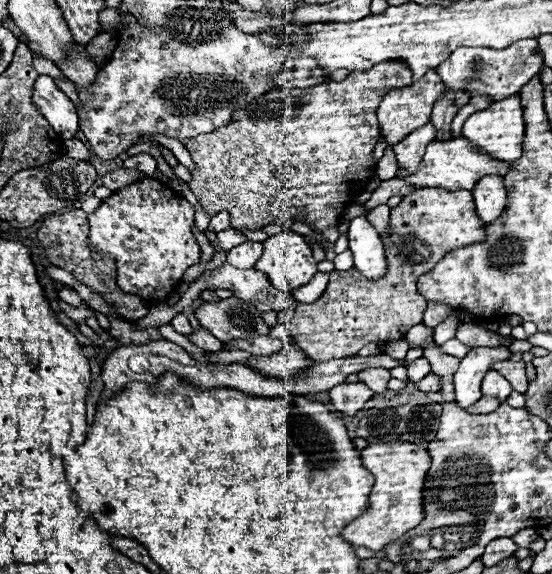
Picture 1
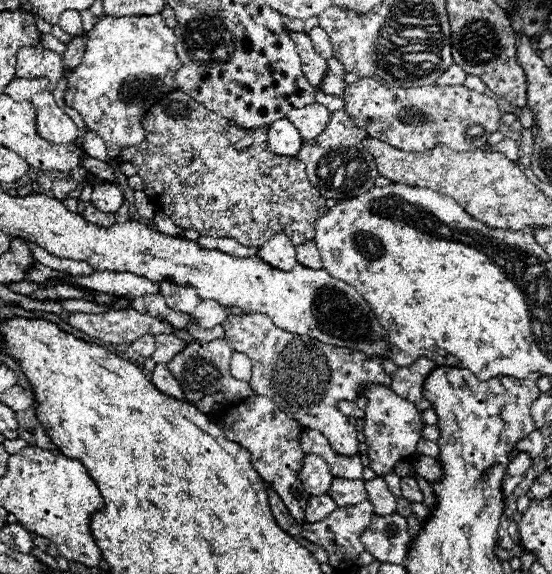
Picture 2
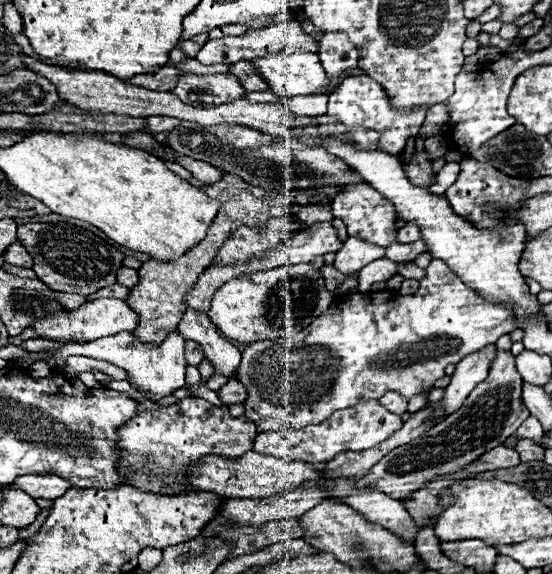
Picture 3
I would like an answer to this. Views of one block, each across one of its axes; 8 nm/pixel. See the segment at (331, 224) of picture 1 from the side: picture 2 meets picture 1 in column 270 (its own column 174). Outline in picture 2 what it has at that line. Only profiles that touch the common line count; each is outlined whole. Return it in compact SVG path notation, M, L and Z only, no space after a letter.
M182 90L170 92L162 98L146 118L142 118L146 142L126 150L120 162L130 162L144 182L146 196L162 210L176 226L194 228L200 236L234 238L242 246L262 246L274 232L284 232L292 244L313 240L316 220L326 214L326 200L306 178L306 168L294 156L274 156L268 150L268 126L242 130L234 122L210 112L200 102Z

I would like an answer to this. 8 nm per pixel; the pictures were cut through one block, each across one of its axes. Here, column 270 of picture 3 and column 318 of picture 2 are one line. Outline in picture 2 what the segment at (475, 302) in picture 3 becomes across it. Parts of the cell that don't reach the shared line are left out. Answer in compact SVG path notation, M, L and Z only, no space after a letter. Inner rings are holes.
M244 314L228 316L224 320L224 338L234 352L244 352L252 360L250 388L268 396L278 408L282 408L292 420L304 428L314 428L322 432L334 452L342 456L358 454L356 428L344 418L336 408L344 396L360 396L364 384L390 384L390 376L382 370L382 358L370 358L364 352L354 352L348 348L336 348L322 344L310 336L296 336L276 328L266 314ZM312 396L324 396L318 404L312 404Z

